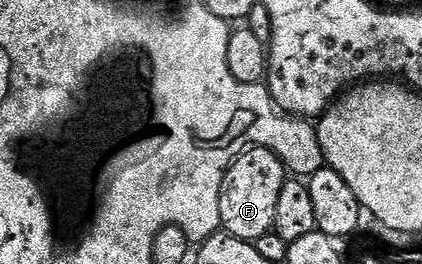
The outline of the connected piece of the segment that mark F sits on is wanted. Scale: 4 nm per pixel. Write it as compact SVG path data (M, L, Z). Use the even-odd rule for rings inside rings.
M261 147L245 149L228 167L222 180L218 196L222 229L231 237L251 243L271 232L276 219L276 202L287 180L287 166L272 151Z

